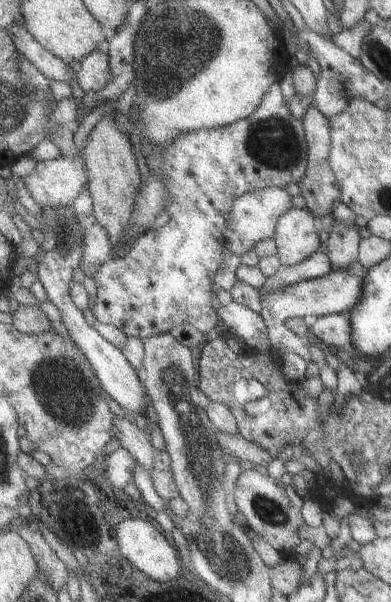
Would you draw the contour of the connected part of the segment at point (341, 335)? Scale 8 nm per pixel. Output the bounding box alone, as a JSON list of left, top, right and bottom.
[312,312,354,347]

